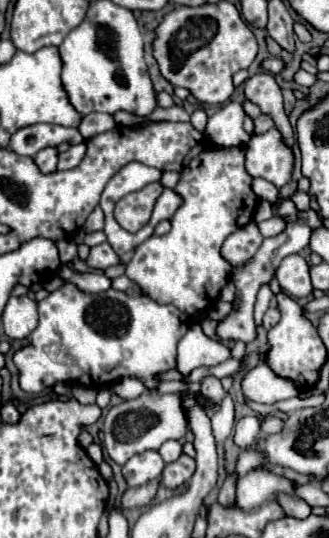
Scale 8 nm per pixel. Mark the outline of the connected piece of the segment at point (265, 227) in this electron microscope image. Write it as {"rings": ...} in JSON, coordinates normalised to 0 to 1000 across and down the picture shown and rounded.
{"rings":[[[833,400],[827,407],[784,414],[784,422],[790,422],[790,433],[796,433],[802,441],[833,441],[839,433],[851,433],[851,429],[863,426],[863,411],[851,411],[851,403]]]}

